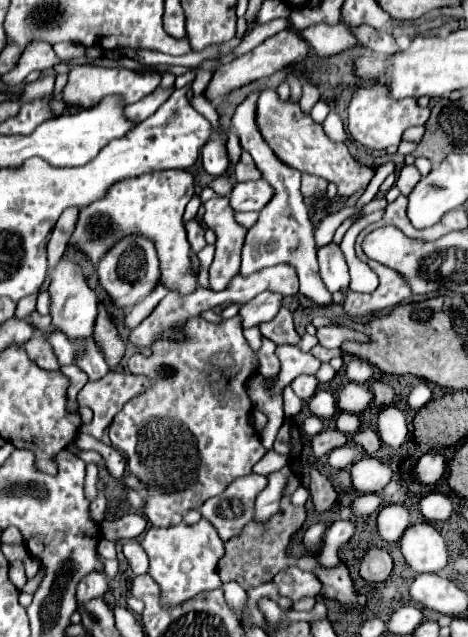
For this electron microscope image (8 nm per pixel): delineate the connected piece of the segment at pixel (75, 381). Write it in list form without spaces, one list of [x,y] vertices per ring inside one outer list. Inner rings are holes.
[[[64,366],[60,368],[68,378],[70,378],[70,388],[68,388],[68,408],[78,408],[76,402],[76,394],[80,392],[80,388],[88,382],[88,376],[78,368],[78,366]]]

